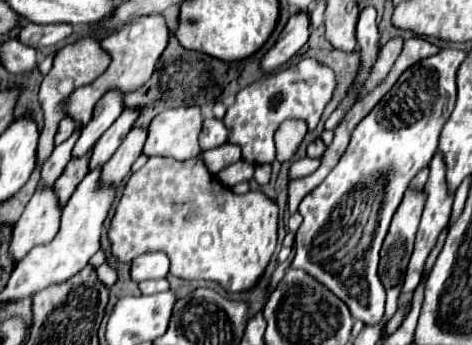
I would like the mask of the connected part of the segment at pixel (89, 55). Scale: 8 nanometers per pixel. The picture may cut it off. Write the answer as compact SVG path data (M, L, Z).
M80 38L76 40L74 44L68 44L64 46L62 50L58 50L56 58L54 58L54 66L52 70L44 76L44 82L40 86L40 104L42 104L42 110L44 110L44 128L40 132L40 144L38 144L38 162L46 162L54 150L54 134L58 130L58 124L60 120L64 118L64 102L68 100L68 96L80 88L80 86L86 86L90 82L94 82L98 78L98 74L102 74L110 64L110 54L100 46L100 40L96 38Z

